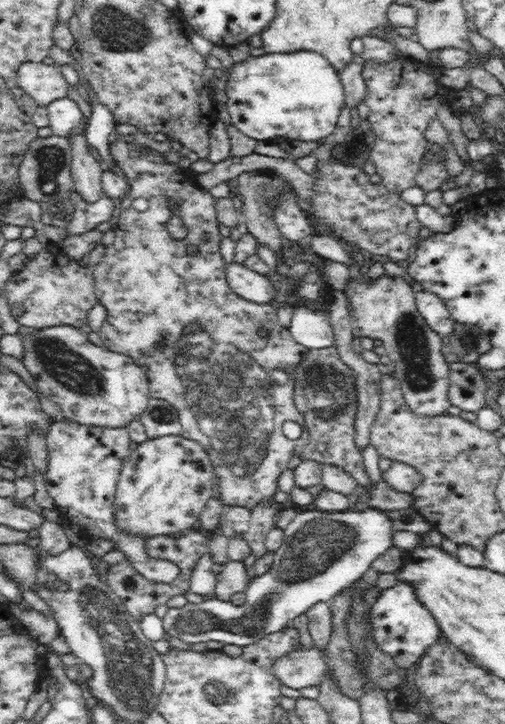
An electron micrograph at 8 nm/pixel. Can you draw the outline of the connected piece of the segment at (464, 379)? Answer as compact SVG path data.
M453 362L449 363L449 369L449 402L468 412L478 412L486 407L486 380L478 367L472 363Z

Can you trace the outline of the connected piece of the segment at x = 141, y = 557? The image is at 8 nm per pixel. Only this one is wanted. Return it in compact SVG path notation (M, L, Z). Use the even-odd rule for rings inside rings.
M68 418L56 420L45 436L48 447L44 486L62 522L80 527L84 538L114 542L114 550L124 553L136 573L154 582L170 583L179 574L178 566L152 559L145 552L146 539L127 534L117 527L114 501L121 468L130 456L130 435L125 427L108 428L78 424Z

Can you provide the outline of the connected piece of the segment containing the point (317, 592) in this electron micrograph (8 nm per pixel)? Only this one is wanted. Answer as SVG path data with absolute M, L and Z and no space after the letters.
M310 509L298 513L296 518L286 526L283 544L274 552L274 562L270 572L256 577L245 591L245 603L240 607L226 604L220 599L205 599L199 603L186 603L182 607L170 607L161 618L166 638L174 637L191 645L208 640L222 641L224 644L235 644L239 647L247 644L255 644L260 638L272 632L286 627L290 620L300 616L319 602L330 602L334 597L352 586L365 573L370 564L385 554L392 546L392 534L394 528L390 524L390 518L378 510L366 510L366 512L354 512L347 510L328 514L327 511Z

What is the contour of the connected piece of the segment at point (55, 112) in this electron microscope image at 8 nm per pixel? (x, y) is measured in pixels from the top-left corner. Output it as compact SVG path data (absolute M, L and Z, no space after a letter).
M62 98L47 105L49 126L56 136L68 136L72 128L82 124L83 116L74 100Z

